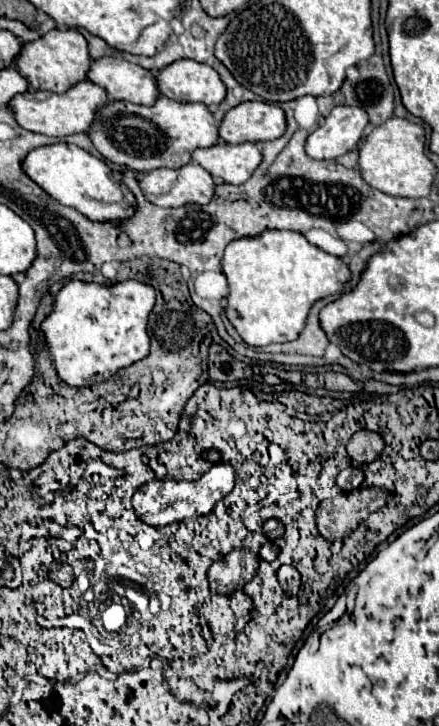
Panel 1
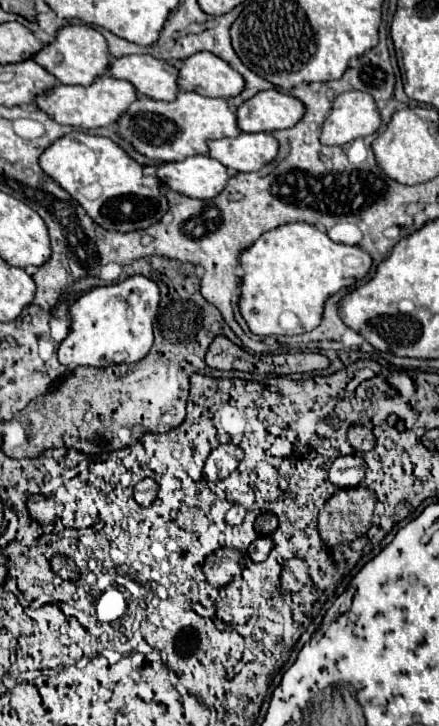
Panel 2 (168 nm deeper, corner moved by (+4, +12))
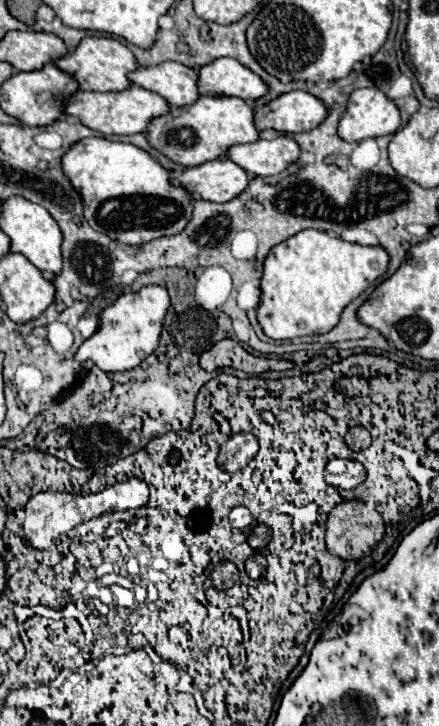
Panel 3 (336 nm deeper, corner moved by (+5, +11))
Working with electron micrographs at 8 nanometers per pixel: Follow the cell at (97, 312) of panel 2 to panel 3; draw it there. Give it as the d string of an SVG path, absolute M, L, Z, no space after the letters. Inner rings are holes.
M158 285L142 287L136 293L126 293L118 297L116 303L112 303L100 313L100 329L80 345L76 359L92 361L102 371L116 373L116 371L134 369L148 355L152 355L154 349L158 347L162 323L168 313L168 305L170 305L170 297L168 297L166 287L158 287Z

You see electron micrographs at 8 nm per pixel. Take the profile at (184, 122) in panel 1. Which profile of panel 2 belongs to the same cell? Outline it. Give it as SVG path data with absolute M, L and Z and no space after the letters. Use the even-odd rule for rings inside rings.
M177 92L173 102L159 102L147 96L139 96L125 116L117 120L117 134L127 140L139 154L159 160L159 162L177 162L187 156L197 156L207 152L207 140L237 136L241 130L235 120L235 112L229 108L223 98L209 98L197 92Z

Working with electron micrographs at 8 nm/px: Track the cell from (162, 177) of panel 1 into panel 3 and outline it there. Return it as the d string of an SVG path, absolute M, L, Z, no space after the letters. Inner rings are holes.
M216 159L186 169L178 177L178 183L190 193L198 193L200 199L226 203L244 193L248 187L248 173L230 159Z

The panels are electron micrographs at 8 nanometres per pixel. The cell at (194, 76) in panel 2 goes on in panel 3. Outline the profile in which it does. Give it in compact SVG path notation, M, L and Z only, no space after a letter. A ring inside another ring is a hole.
M220 57L200 71L200 95L226 95L240 99L260 99L268 93L268 83L232 57Z

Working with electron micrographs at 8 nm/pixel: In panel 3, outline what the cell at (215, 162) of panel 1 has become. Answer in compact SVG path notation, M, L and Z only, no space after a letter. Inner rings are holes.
M278 135L276 139L258 139L246 145L234 145L228 151L228 159L256 177L278 175L298 157L298 143L286 135Z

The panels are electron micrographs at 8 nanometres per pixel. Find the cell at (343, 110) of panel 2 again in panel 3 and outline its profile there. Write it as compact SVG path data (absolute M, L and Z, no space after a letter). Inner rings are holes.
M378 87L358 89L350 95L348 109L338 125L338 135L344 141L358 143L368 137L392 135L400 123L400 109L384 91Z

